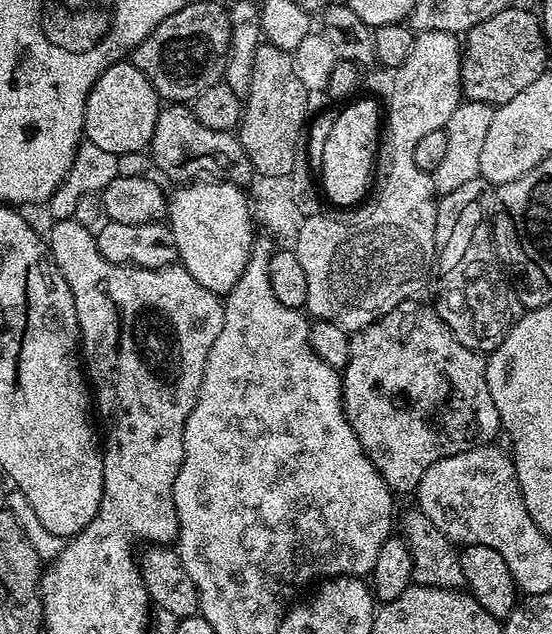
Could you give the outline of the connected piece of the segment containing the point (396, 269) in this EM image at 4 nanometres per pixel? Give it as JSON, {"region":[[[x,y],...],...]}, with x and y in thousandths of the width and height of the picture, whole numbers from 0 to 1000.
{"region":[[[764,47],[748,58],[743,88],[736,88],[736,95],[728,103],[716,106],[716,109],[708,112],[710,137],[703,142],[703,167],[699,161],[699,197],[692,205],[692,229],[681,244],[678,279],[665,312],[643,328],[609,328],[600,333],[603,338],[582,334],[560,344],[553,344],[551,352],[545,353],[545,364],[540,366],[533,393],[540,404],[540,412],[545,413],[554,434],[554,467],[558,468],[554,489],[567,503],[583,508],[603,508],[605,511],[612,511],[621,521],[643,524],[652,521],[658,514],[668,514],[672,508],[685,505],[694,495],[707,492],[721,479],[752,472],[755,465],[759,465],[754,462],[757,462],[766,451],[770,456],[772,446],[784,431],[790,410],[790,328],[793,323],[793,308],[786,297],[786,284],[783,282],[781,273],[772,268],[761,268],[757,259],[750,259],[750,233],[757,229],[757,221],[764,221],[764,215],[774,215],[775,210],[786,208],[788,205],[803,205],[806,196],[815,189],[822,170],[830,170],[835,164],[835,84],[835,62],[815,50]]]}

